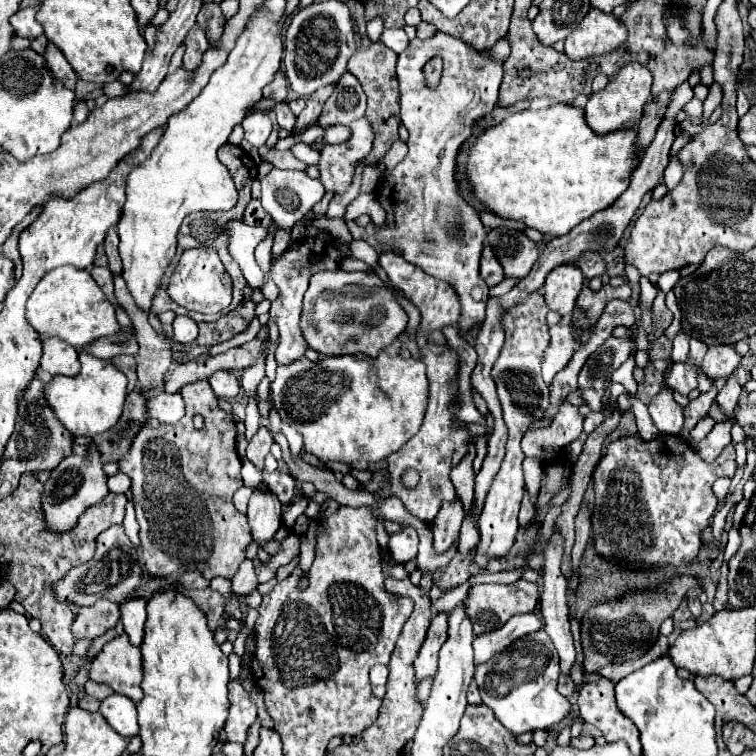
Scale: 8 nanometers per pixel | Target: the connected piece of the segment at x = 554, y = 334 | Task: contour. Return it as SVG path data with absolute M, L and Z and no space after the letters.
M558 323L550 327L550 337L552 337L552 345L544 355L544 367L542 367L542 375L544 375L544 381L548 381L548 385L552 377L568 365L568 361L576 351L576 341L566 323Z

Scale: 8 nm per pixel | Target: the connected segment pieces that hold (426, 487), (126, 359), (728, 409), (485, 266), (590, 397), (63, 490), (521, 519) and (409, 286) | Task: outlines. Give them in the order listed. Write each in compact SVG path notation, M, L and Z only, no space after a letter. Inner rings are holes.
M426 345L420 349L420 357L428 369L426 373L430 381L428 409L426 409L420 431L400 451L386 457L388 479L374 493L374 497L382 501L392 495L398 495L402 497L402 503L410 515L424 521L426 525L432 525L442 503L456 501L456 491L450 481L450 469L462 461L462 457L468 453L468 443L476 443L478 435L470 433L468 423L464 423L456 415L456 405L458 405L458 383L456 381L458 381L458 367L460 367L458 353L450 345ZM408 467L414 467L420 473L420 483L412 491L406 491L400 483L400 475Z
M118 355L112 359L112 363L128 377L128 391L136 389L136 359L130 355Z
M732 375L728 379L728 383L718 391L716 395L716 405L718 409L722 411L722 415L726 417L726 421L732 421L734 419L734 409L736 409L736 403L738 403L738 395L740 395L740 385L736 383L736 377Z
M484 247L484 251L482 251L480 275L484 277L484 281L486 281L490 287L498 285L498 283L504 279L504 269L502 269L502 265L496 261L496 257L494 257L494 253L492 253L490 247Z
M610 337L602 347L598 347L582 367L578 375L578 387L582 391L582 397L586 405L598 413L602 411L600 399L604 395L604 383L616 371L634 351L634 345L630 339L618 339Z
M90 443L90 457L78 457L78 455L70 455L66 457L48 477L48 481L44 483L44 495L42 495L42 513L44 513L44 521L48 531L52 533L66 533L72 531L78 525L78 517L84 513L84 509L96 505L98 501L102 501L108 495L108 487L106 487L106 473L102 471L102 461L96 453L96 447Z
M524 495L524 499L522 499L522 509L520 509L520 515L518 515L518 525L520 525L520 529L524 529L528 523L532 523L534 521L534 507L530 505L530 501L528 501L528 495Z
M392 251L382 253L378 261L380 261L382 269L386 271L386 275L390 277L390 281L392 281L394 285L398 285L398 287L406 293L406 297L420 309L420 313L422 313L420 329L432 333L434 329L442 329L442 327L446 327L446 325L450 325L450 323L452 323L452 325L458 325L460 301L458 301L458 297L456 297L456 293L454 293L452 287L448 287L444 281L436 281L434 277L426 275L422 269L418 269L418 267L412 265L412 263L408 263L408 261L406 261L402 255L398 255L398 253L392 253Z

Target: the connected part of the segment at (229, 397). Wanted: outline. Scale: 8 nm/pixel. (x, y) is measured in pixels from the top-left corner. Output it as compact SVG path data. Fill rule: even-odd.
M216 371L208 383L212 385L212 391L216 393L216 397L226 399L226 401L234 401L240 393L240 381L232 371Z

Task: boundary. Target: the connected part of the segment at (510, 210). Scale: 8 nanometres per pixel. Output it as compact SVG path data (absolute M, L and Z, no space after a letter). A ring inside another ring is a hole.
M558 103L544 111L524 109L510 115L504 123L488 127L478 137L466 169L472 185L470 189L478 201L502 219L522 219L528 227L550 233L552 237L566 235L580 221L610 207L628 189L630 175L638 167L642 155L636 137L638 133L634 127L618 129L608 135L594 133L584 119L584 111L574 105Z

